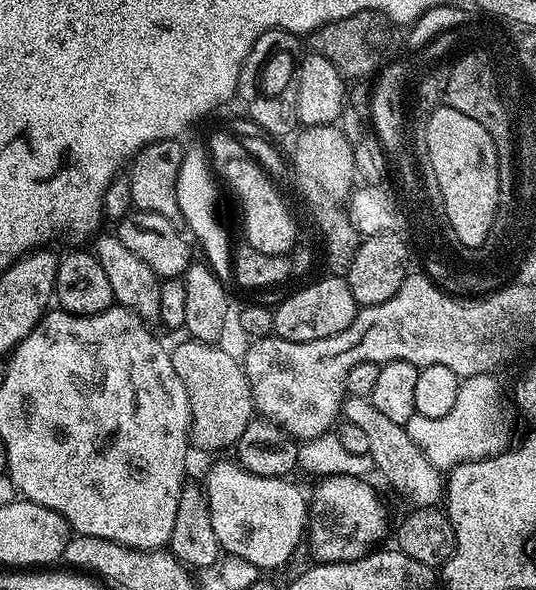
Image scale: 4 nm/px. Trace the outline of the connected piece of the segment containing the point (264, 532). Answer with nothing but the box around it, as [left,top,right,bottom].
[204,460,308,572]

